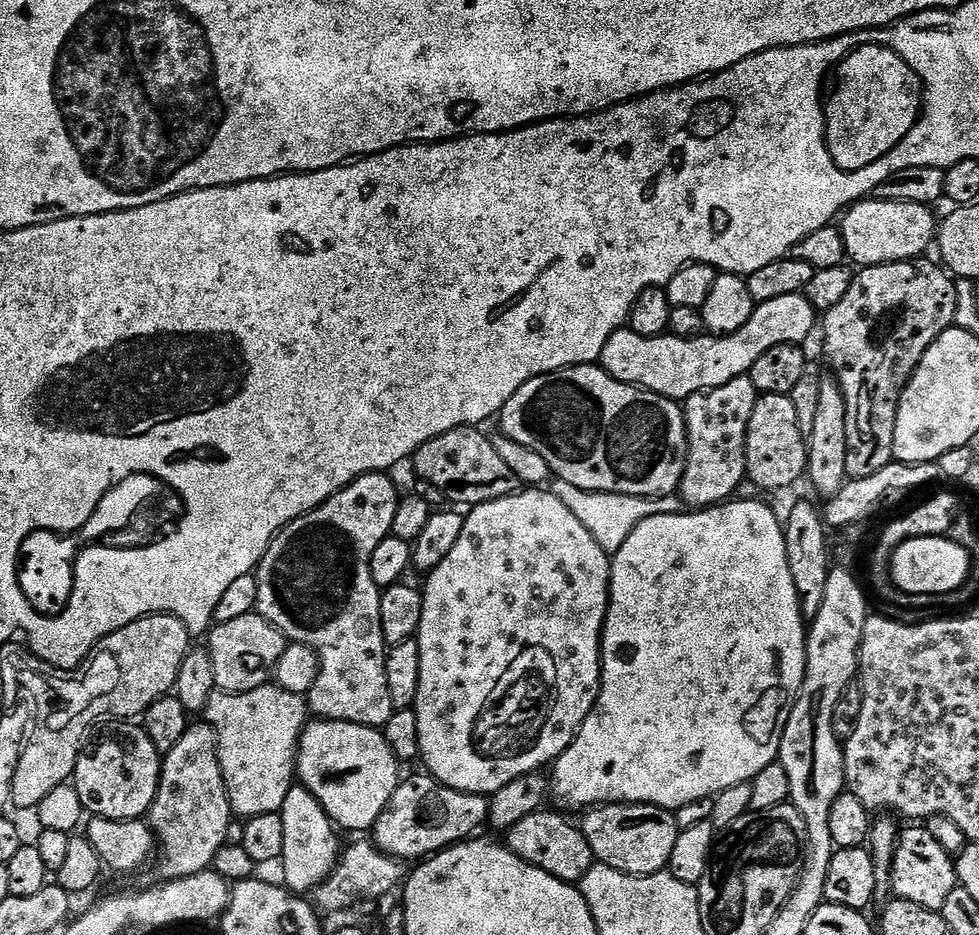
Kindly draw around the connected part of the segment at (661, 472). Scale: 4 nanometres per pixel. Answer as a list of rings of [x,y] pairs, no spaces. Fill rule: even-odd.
[[[576,364],[523,384],[499,412],[499,431],[514,442],[542,454],[553,477],[587,492],[609,492],[631,496],[671,496],[679,489],[688,461],[688,431],[684,409],[668,396],[659,396],[624,384],[596,364]]]

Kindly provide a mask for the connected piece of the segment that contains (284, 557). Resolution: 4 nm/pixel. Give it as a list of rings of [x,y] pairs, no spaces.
[[[371,472],[368,476],[360,476],[353,484],[343,488],[341,492],[336,492],[324,504],[319,504],[313,512],[307,512],[305,516],[300,516],[296,520],[290,521],[272,539],[272,545],[266,550],[266,554],[259,562],[254,573],[258,582],[258,602],[256,612],[265,620],[270,622],[284,636],[285,641],[293,644],[305,644],[307,648],[313,648],[316,657],[320,660],[320,673],[314,682],[314,686],[306,697],[308,701],[308,711],[313,717],[322,720],[341,720],[351,724],[364,724],[368,728],[383,729],[394,711],[390,702],[390,690],[386,686],[386,645],[382,634],[382,610],[380,609],[381,588],[376,585],[374,578],[370,574],[370,558],[377,548],[378,542],[382,542],[391,533],[394,526],[394,514],[398,510],[402,496],[396,493],[396,484],[391,480],[391,475],[382,472]]]

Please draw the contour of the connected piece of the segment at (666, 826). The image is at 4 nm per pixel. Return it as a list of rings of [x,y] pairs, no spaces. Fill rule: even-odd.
[[[651,804],[599,805],[587,811],[585,816],[580,827],[597,861],[631,876],[649,876],[665,871],[682,831],[671,809]]]

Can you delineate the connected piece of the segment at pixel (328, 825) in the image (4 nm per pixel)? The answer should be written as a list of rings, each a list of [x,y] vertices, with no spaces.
[[[293,786],[290,794],[286,794],[282,815],[286,826],[286,846],[282,857],[283,883],[289,892],[311,893],[327,880],[342,855],[342,844],[336,841],[337,829],[318,798],[314,798],[314,794],[310,794],[303,786]]]

